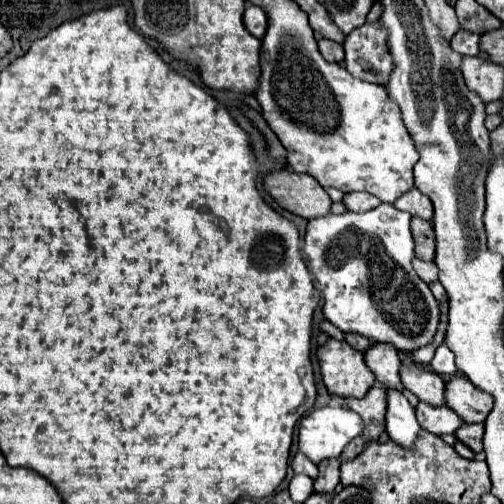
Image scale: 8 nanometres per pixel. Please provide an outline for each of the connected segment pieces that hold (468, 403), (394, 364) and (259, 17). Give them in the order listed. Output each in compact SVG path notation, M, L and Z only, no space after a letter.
M453 376L445 386L445 402L465 422L485 422L493 410L493 396L479 390L465 376Z
M375 342L365 350L363 356L365 356L367 366L373 370L373 374L377 376L379 382L383 382L389 388L401 390L401 382L399 382L401 360L399 360L397 348L393 344Z
M247 4L245 14L243 14L243 24L255 38L263 38L265 30L267 30L267 16L259 6Z

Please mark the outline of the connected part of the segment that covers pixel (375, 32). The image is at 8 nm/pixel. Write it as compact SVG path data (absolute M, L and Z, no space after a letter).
M379 20L365 22L363 26L355 28L343 44L347 70L359 80L385 86L395 68L387 46L387 36L389 32Z

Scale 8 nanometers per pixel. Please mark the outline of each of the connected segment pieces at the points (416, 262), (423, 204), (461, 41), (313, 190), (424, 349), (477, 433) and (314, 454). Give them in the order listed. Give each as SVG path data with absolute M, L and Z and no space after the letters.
M413 258L413 268L415 268L415 272L423 278L423 282L427 282L427 284L431 284L433 280L437 280L439 276L439 270L437 270L437 266L435 266L435 262L423 262L423 260L419 260L419 258Z
M411 188L409 192L401 194L393 202L393 206L403 210L403 212L409 212L411 216L419 216L419 218L425 218L425 220L433 218L433 204L431 204L429 196L421 194L417 188Z
M459 30L451 38L451 48L459 52L461 56L477 56L479 54L479 34L469 34L465 30Z
M273 170L263 176L263 188L281 208L307 220L329 214L333 204L325 188L309 174Z
M449 302L441 304L439 306L441 310L441 320L439 320L439 326L437 326L437 332L435 332L435 338L427 344L427 346L421 346L419 350L413 352L413 362L419 364L419 366L429 366L429 362L433 360L433 354L437 350L437 346L443 342L445 338L445 328L447 328L447 310L449 310Z
M463 424L457 432L455 438L461 440L465 446L469 446L477 456L483 452L483 424Z
M325 406L319 410L313 410L311 414L307 414L301 424L299 424L299 450L311 458L311 462L319 464L325 458L333 458L339 456L341 450L355 438L359 436L363 430L363 420L353 414L351 410L345 410L341 406Z

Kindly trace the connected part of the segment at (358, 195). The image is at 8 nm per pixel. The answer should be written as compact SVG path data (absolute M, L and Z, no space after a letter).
M349 192L349 194L345 194L343 204L351 212L367 212L371 208L377 208L381 204L381 200L367 192Z

